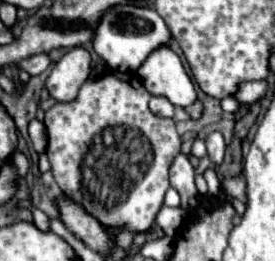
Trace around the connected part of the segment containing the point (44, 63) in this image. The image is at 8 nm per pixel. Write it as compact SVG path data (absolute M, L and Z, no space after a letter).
M35 54L35 56L31 56L31 58L21 60L21 62L17 64L17 68L29 72L31 76L37 76L37 74L41 74L49 64L51 64L51 60L49 60L47 54Z

